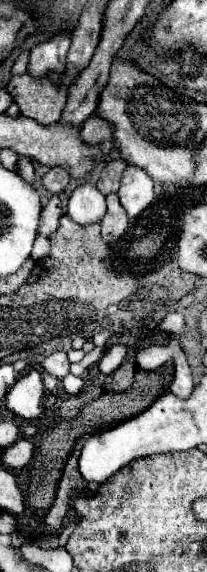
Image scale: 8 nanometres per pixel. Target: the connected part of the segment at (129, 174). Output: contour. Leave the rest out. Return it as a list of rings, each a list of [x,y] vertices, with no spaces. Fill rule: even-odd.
[[[129,165],[123,171],[121,187],[119,187],[117,195],[119,195],[121,205],[125,207],[127,215],[131,219],[135,219],[143,209],[147,209],[153,203],[153,199],[155,199],[155,183],[141,167]]]

